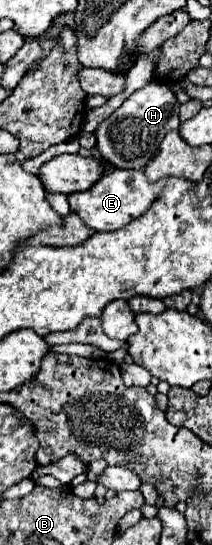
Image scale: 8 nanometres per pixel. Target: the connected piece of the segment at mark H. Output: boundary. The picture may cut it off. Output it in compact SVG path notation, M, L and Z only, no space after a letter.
M156 81L144 85L132 93L108 119L104 119L94 131L98 141L98 151L102 159L120 169L144 169L144 165L154 157L158 145L170 129L178 129L178 99L168 85L158 85Z

